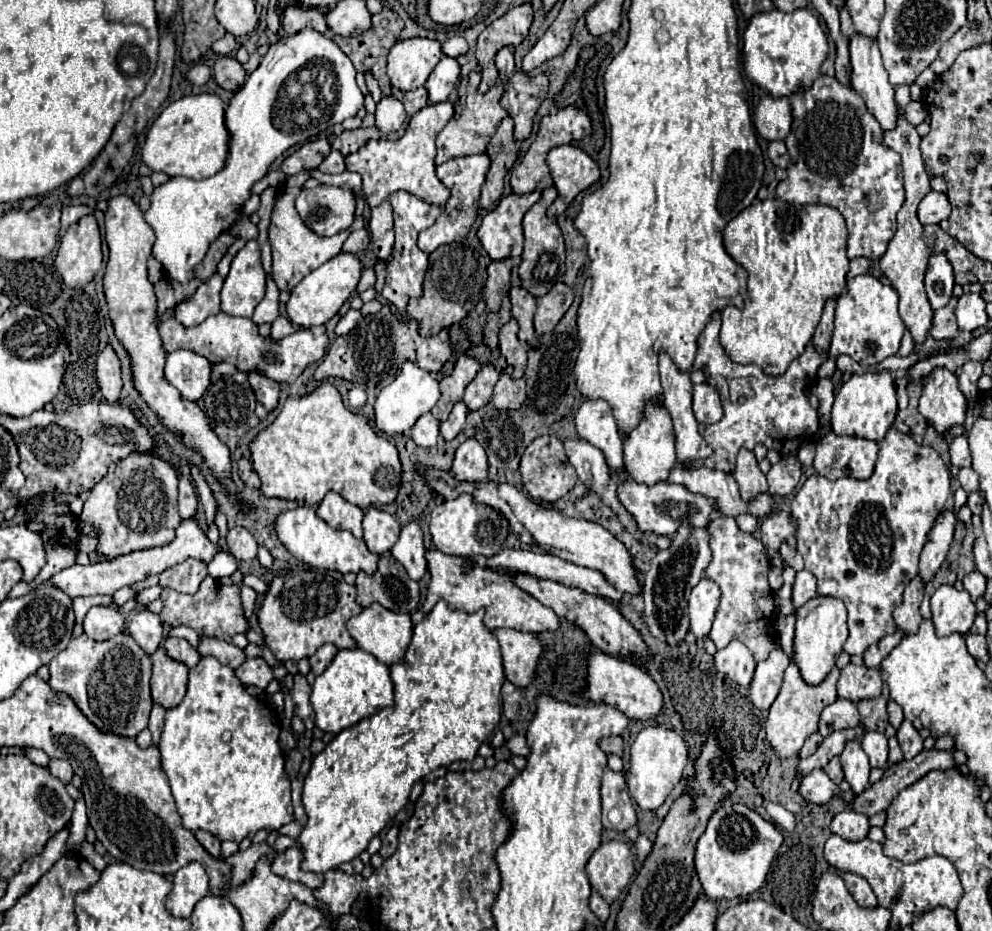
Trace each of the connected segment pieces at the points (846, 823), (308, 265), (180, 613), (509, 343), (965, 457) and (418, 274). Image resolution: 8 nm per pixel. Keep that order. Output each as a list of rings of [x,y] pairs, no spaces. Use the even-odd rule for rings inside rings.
[[[844,810],[840,814],[834,816],[832,824],[830,824],[830,830],[838,836],[842,836],[844,840],[864,840],[868,836],[868,830],[870,830],[870,822],[864,814],[860,812],[854,812],[854,810]]]
[[[300,172],[300,174],[294,174],[286,182],[286,186],[276,196],[276,206],[274,206],[274,212],[272,212],[272,222],[270,222],[270,228],[268,228],[268,240],[270,240],[270,246],[272,246],[272,276],[274,276],[274,282],[278,284],[278,288],[286,290],[286,292],[290,292],[312,270],[320,268],[324,262],[328,262],[334,256],[338,256],[342,252],[342,244],[348,238],[348,234],[354,228],[362,228],[362,224],[364,224],[362,216],[358,216],[348,230],[344,230],[344,232],[340,232],[340,234],[336,234],[332,238],[320,238],[312,230],[308,230],[306,224],[300,220],[296,208],[294,208],[294,200],[300,194],[300,186],[308,178],[310,178],[308,172]]]
[[[206,578],[196,594],[180,594],[170,588],[164,588],[160,598],[164,602],[164,608],[160,612],[162,622],[170,626],[190,626],[198,632],[200,638],[218,638],[230,642],[234,634],[248,630],[248,622],[244,618],[244,610],[240,604],[240,590],[236,584],[224,586],[212,578]]]
[[[512,318],[500,330],[500,352],[506,358],[506,362],[514,368],[512,378],[522,378],[526,370],[526,350],[518,342],[516,334],[518,334],[518,322]]]
[[[956,436],[950,440],[950,462],[958,468],[970,466],[970,450],[968,440],[964,436]]]
[[[394,192],[390,196],[392,202],[392,210],[394,210],[394,230],[396,230],[396,244],[392,250],[392,256],[388,260],[388,268],[386,268],[386,284],[382,290],[382,296],[398,310],[404,312],[406,304],[410,298],[420,298],[422,296],[422,282],[426,276],[426,268],[428,268],[428,255],[424,254],[418,246],[418,234],[422,230],[426,230],[428,226],[432,226],[436,222],[436,218],[440,216],[440,208],[422,202],[420,198],[408,194],[408,192]]]

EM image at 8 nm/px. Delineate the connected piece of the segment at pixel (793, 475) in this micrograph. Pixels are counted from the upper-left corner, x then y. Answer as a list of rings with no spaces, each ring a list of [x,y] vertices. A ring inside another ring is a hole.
[[[784,456],[778,464],[774,464],[768,472],[768,492],[770,496],[786,496],[800,482],[800,462],[796,456]]]

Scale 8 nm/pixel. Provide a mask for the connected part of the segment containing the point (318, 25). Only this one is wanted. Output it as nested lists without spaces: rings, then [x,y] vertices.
[[[290,6],[286,8],[284,16],[282,16],[282,28],[288,36],[294,36],[298,32],[302,32],[302,28],[314,28],[316,32],[326,34],[328,26],[324,20],[324,14],[316,8],[300,8],[300,6]]]

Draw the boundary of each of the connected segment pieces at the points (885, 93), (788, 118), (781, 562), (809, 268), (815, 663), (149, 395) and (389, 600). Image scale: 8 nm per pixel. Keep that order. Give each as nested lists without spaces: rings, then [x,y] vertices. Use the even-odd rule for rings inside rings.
[[[854,34],[850,40],[850,62],[852,62],[852,88],[864,98],[868,110],[872,110],[874,118],[880,122],[884,130],[892,130],[896,124],[896,102],[894,102],[894,86],[888,82],[888,72],[882,66],[878,42],[870,36]]]
[[[766,94],[754,110],[754,126],[756,132],[766,140],[784,140],[790,132],[792,124],[792,108],[786,96],[772,98]]]
[[[776,510],[762,520],[760,540],[764,544],[764,556],[770,566],[776,566],[782,570],[788,568],[786,560],[780,554],[780,546],[788,544],[796,548],[796,530],[798,530],[796,520],[790,516],[790,512],[784,512],[784,510]]]
[[[778,198],[754,200],[746,210],[726,224],[724,248],[748,272],[748,294],[744,308],[726,306],[722,310],[720,342],[734,362],[758,364],[770,376],[778,376],[788,370],[790,362],[800,356],[806,344],[812,340],[824,302],[840,296],[846,290],[846,236],[846,224],[836,208],[822,204],[796,206]]]
[[[816,596],[796,610],[796,636],[792,660],[798,664],[802,678],[808,684],[820,684],[828,676],[828,672],[836,664],[836,658],[842,652],[846,638],[848,638],[846,606],[842,604],[842,600],[832,596]]]
[[[118,194],[108,200],[108,210],[106,210],[106,242],[110,250],[110,258],[106,264],[104,272],[104,292],[106,292],[106,302],[110,308],[110,318],[114,324],[114,332],[120,340],[120,344],[130,352],[132,356],[132,374],[134,374],[134,386],[142,394],[142,398],[148,402],[148,406],[158,414],[162,424],[176,432],[182,434],[182,442],[194,450],[198,450],[206,466],[214,472],[214,476],[224,484],[228,492],[234,492],[234,484],[230,480],[230,452],[216,438],[212,428],[208,426],[208,420],[204,412],[198,408],[196,402],[188,402],[180,398],[180,392],[172,388],[164,376],[164,360],[166,352],[162,348],[162,340],[158,336],[156,328],[156,296],[154,288],[148,282],[146,274],[146,262],[152,254],[154,246],[154,230],[144,222],[144,214],[140,208],[134,204],[134,200],[126,194]]]
[[[390,554],[382,556],[378,562],[378,572],[368,576],[360,572],[356,578],[358,604],[368,608],[378,602],[392,612],[414,614],[420,602],[420,584],[408,576],[408,572]]]

